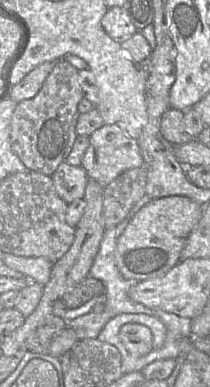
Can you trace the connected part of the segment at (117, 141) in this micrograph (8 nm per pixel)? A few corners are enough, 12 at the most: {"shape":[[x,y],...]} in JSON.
{"shape":[[117,124],[93,132],[82,167],[106,187],[144,166],[137,140]]}

